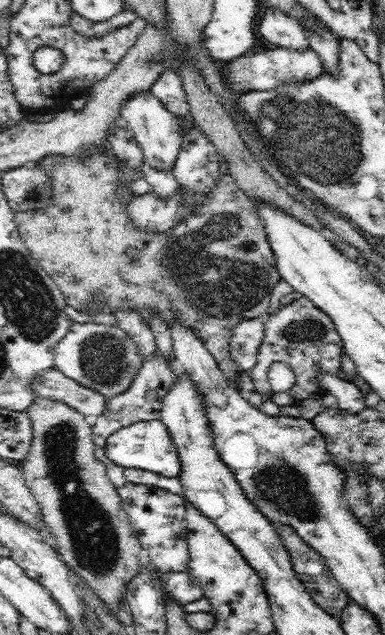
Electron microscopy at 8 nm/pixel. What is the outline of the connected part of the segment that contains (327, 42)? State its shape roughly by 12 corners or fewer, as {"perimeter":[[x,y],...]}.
{"perimeter":[[327,27],[308,32],[324,72],[339,72],[340,42]]}

